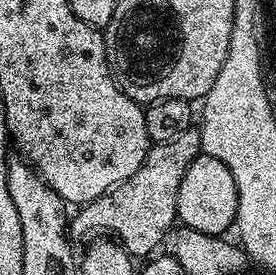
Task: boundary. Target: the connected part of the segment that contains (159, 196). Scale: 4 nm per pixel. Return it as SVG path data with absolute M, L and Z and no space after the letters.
M194 129L180 133L176 141L153 144L140 169L132 173L132 177L92 202L79 206L75 215L73 212L68 223L69 238L74 241L89 240L99 233L109 233L131 256L149 256L157 252L162 246L162 239L175 226L178 218L176 193L180 193L180 181L184 181L188 165L192 165L194 158L200 154L203 154L201 137Z

